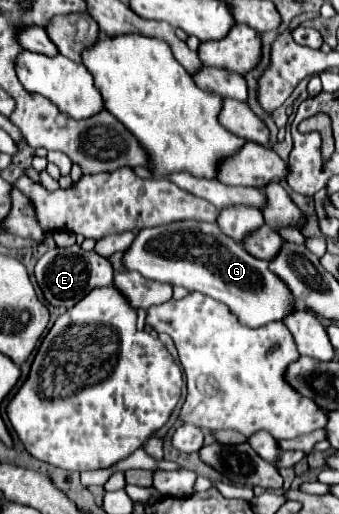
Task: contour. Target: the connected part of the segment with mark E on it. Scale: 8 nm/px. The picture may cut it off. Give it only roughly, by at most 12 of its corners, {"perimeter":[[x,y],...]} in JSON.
{"perimeter":[[80,245],[56,247],[34,275],[66,309],[114,281],[112,263]]}

